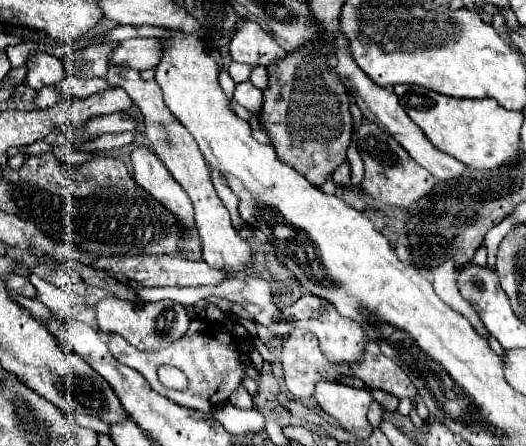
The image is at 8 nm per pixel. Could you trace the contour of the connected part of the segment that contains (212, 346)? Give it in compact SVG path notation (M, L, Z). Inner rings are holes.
M192 319L190 329L184 333L184 337L180 337L172 345L152 351L152 353L136 351L128 341L124 341L124 337L120 337L116 333L106 333L106 335L108 335L108 349L112 351L112 357L116 357L120 363L136 369L138 373L142 373L154 391L158 391L160 395L164 395L170 401L174 401L182 407L188 407L188 409L210 413L212 409L216 409L218 405L228 401L228 397L242 385L244 377L250 377L254 381L262 379L262 371L252 361L246 363L240 359L242 349L238 345L238 341L234 341L234 337L230 333L222 331L218 323L212 323L208 319ZM162 363L178 367L188 377L188 387L184 393L174 393L158 381L156 369Z

